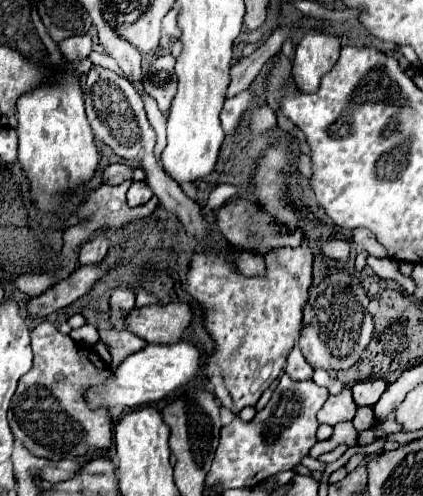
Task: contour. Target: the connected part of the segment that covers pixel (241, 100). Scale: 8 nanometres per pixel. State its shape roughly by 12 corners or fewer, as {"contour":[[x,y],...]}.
{"contour":[[247,89],[227,99],[219,119],[223,131],[233,133],[243,111],[253,103]]}

